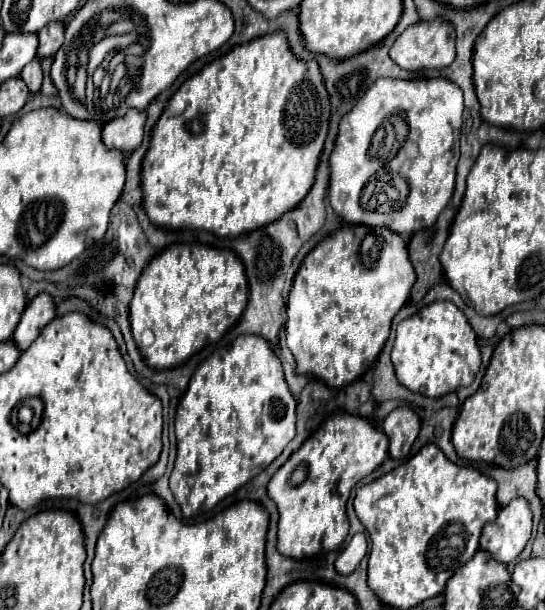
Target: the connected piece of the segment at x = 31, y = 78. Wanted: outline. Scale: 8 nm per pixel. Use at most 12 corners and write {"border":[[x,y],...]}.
{"border":[[38,59],[24,67],[20,77],[32,93],[42,87],[42,67]]}

